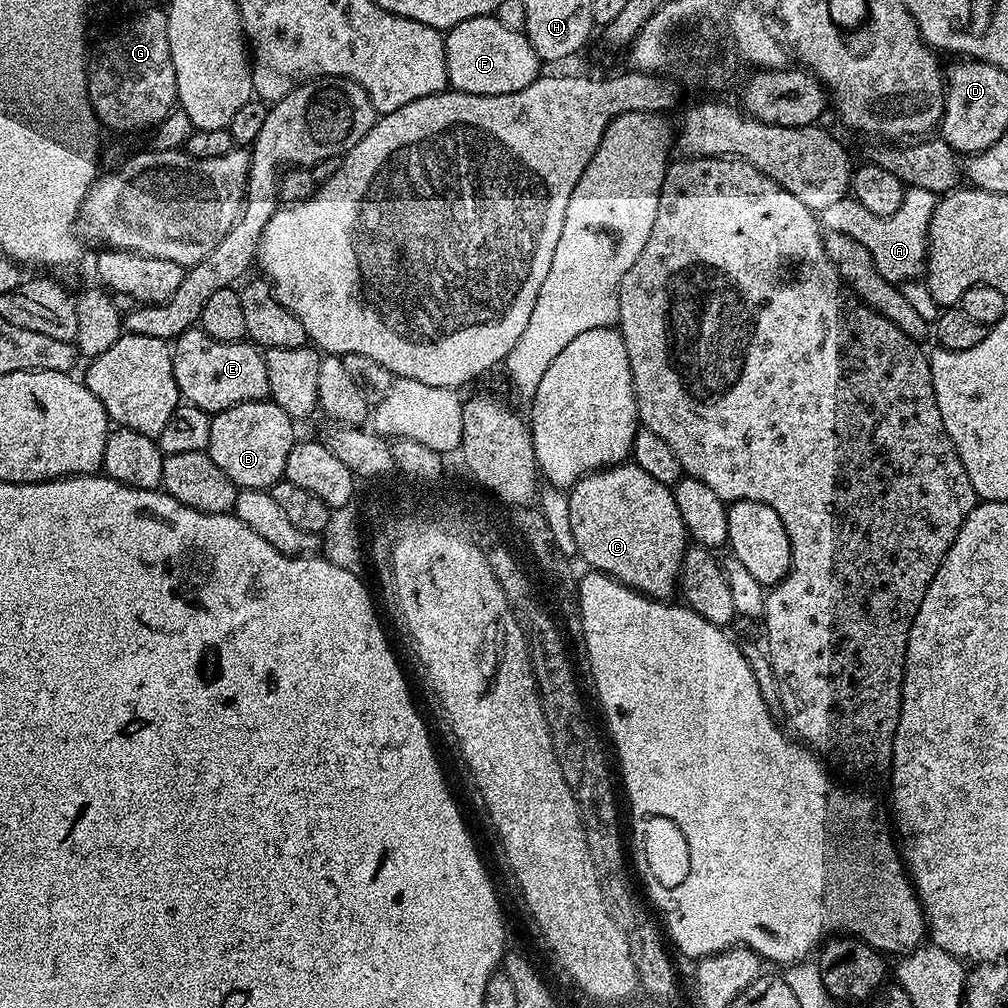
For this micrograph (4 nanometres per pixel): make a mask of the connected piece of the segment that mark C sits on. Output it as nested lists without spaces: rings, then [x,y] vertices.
[[[614,464],[610,468],[602,468],[580,477],[580,481],[573,484],[568,492],[568,509],[576,551],[579,559],[584,559],[591,571],[604,572],[619,584],[625,584],[654,600],[667,601],[677,595],[680,563],[684,551],[690,547],[690,537],[669,485],[650,478],[650,474],[646,474],[646,470],[642,470],[637,464]]]

